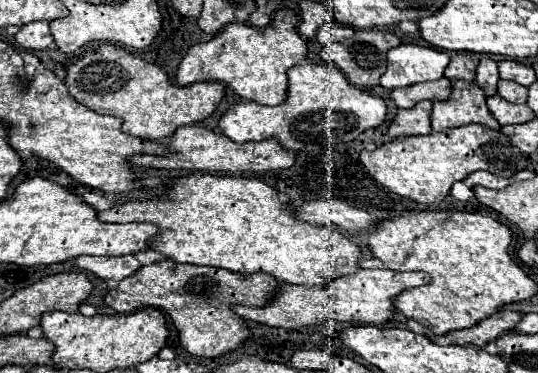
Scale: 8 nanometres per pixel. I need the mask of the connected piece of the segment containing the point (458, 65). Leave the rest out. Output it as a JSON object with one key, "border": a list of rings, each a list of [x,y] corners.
{"border":[[[458,52],[450,58],[450,64],[444,72],[446,78],[460,78],[460,80],[474,80],[474,72],[476,72],[476,62],[472,60],[470,54],[466,52]]]}

